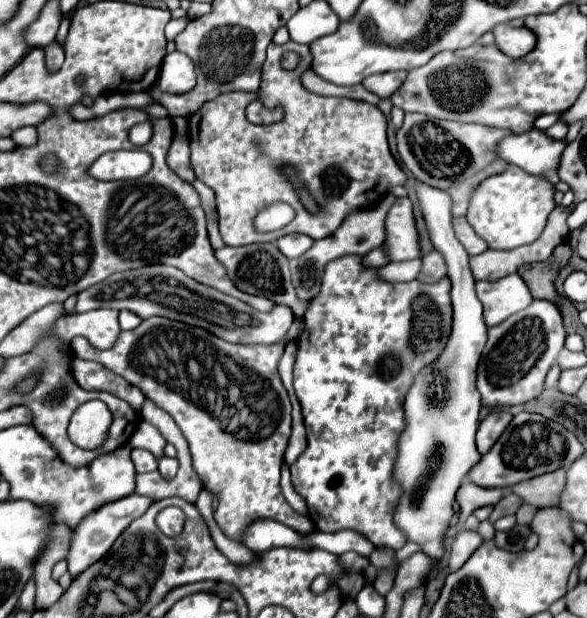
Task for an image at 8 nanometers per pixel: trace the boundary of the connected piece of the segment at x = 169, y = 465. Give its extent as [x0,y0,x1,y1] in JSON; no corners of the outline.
[158,455,179,480]

